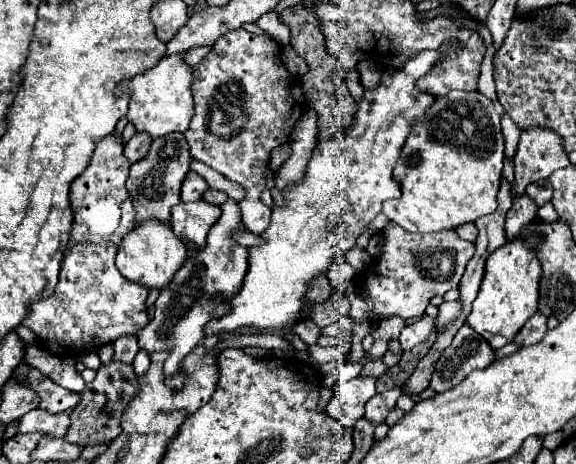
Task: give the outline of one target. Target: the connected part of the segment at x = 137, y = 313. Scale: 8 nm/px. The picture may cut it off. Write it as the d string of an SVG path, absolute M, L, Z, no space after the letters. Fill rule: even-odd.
M117 132L101 138L91 164L71 184L69 202L73 210L73 230L67 252L63 254L55 294L31 304L27 320L21 322L33 330L41 342L60 342L68 346L69 352L83 346L99 348L101 344L111 344L119 336L137 334L149 322L145 304L149 290L127 282L115 266L121 238L135 226L135 210L125 188L131 162L125 158L123 148L123 136Z

